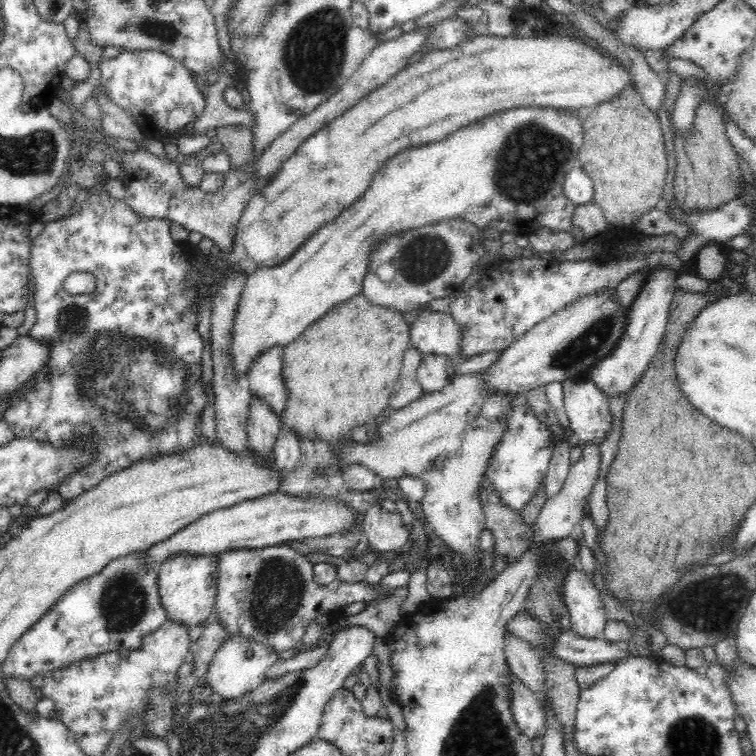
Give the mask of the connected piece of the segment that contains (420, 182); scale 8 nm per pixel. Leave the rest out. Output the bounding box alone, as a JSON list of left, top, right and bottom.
[229,107,584,380]

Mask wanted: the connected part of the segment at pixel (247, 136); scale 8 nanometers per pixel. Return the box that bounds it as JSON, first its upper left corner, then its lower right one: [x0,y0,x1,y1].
[215,125,252,168]

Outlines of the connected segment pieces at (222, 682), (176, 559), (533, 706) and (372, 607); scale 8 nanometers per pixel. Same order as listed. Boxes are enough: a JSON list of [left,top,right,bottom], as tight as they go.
[[206,633,278,700],[158,553,217,630],[510,672,546,738],[343,587,408,642]]

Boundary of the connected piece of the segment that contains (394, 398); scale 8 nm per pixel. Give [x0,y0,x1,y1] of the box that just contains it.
[389,346,423,410]

